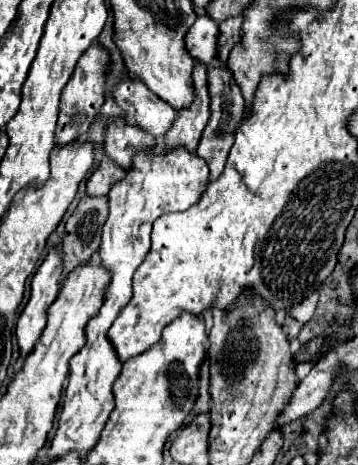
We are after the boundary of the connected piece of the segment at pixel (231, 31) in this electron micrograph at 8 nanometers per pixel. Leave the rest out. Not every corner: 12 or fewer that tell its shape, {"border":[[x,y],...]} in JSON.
{"border":[[242,16],[224,20],[216,58],[226,66],[234,44],[240,44]]}

